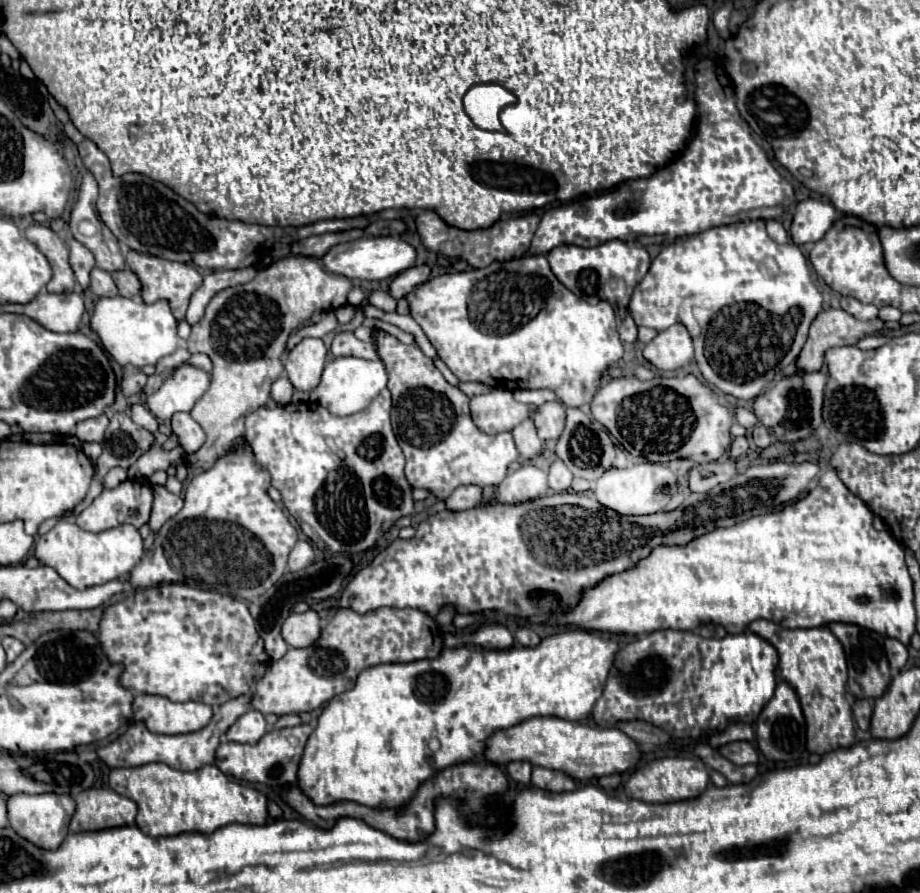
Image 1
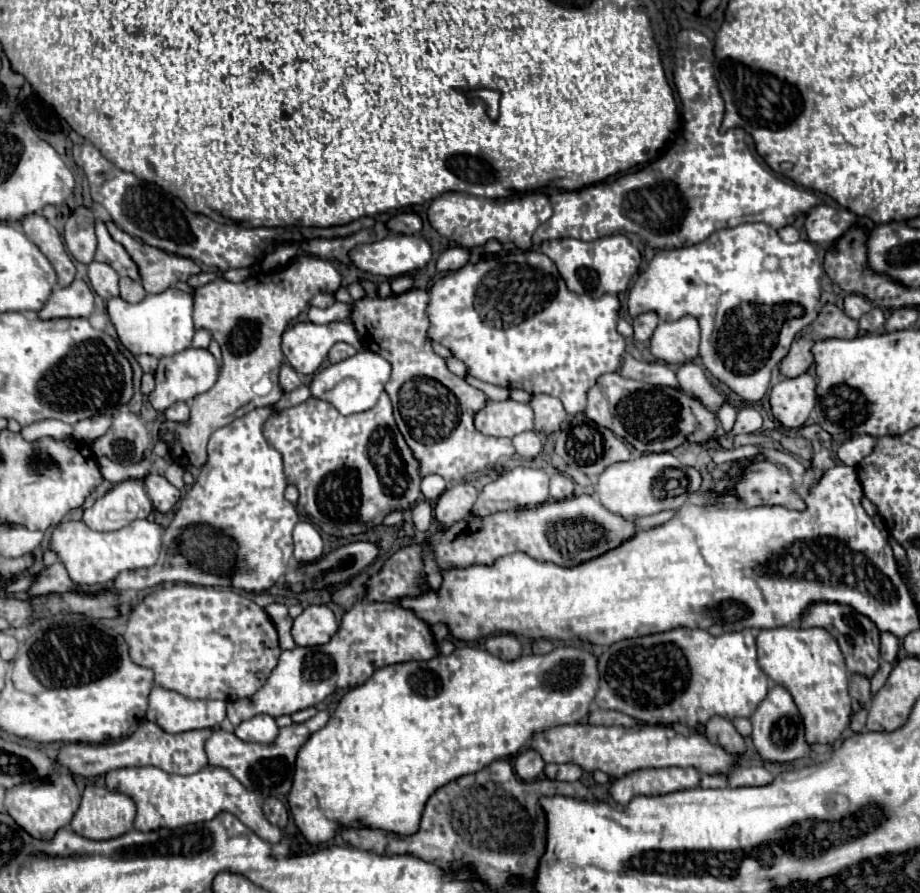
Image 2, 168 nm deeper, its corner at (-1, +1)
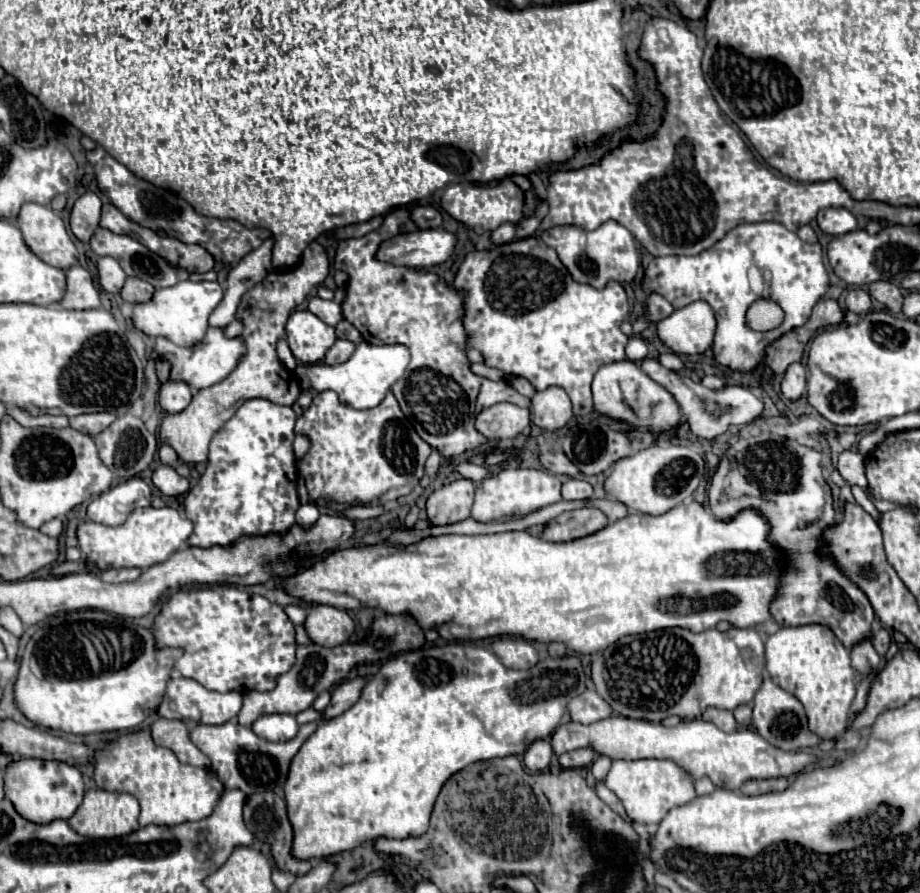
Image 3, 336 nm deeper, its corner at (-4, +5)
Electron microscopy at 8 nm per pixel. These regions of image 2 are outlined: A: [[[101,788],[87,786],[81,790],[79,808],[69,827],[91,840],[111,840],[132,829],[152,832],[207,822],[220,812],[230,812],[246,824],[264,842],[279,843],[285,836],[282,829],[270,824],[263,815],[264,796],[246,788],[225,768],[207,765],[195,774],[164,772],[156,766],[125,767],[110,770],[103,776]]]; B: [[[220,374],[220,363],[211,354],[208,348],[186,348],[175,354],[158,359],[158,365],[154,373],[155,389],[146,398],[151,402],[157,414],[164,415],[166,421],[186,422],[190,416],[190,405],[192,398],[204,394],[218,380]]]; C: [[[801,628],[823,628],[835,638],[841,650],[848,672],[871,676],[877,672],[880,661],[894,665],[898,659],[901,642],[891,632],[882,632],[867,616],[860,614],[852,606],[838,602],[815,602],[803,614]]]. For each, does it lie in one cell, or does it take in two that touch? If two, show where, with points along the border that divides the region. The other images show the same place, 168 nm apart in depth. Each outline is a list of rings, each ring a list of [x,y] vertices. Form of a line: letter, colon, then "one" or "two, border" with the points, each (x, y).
A: two, border (103, 785), (124, 793), (132, 800), (135, 805), (135, 815), (132, 822), (133, 828)
B: two, border (188, 404), (184, 401), (176, 401), (169, 405), (162, 414)
C: two, border (880, 631), (879, 646), (880, 660)

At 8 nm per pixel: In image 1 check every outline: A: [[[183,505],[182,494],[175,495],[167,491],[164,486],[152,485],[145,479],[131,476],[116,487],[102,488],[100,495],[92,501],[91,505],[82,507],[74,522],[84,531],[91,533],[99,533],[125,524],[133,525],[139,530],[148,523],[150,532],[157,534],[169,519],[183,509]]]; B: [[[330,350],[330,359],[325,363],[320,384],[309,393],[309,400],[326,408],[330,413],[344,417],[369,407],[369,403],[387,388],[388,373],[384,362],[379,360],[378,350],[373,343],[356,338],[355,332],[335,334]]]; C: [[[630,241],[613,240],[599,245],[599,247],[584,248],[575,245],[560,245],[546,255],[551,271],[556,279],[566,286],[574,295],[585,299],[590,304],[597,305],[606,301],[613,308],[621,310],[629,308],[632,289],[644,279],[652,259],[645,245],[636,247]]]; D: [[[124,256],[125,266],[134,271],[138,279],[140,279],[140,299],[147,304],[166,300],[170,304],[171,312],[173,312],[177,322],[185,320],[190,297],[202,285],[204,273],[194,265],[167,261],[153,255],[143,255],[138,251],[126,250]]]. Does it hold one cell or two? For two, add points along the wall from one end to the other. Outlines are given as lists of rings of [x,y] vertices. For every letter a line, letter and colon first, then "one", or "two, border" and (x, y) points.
A: two, border (153, 485), (152, 504), (148, 522)
B: two, border (332, 357), (350, 355), (378, 360)
C: one
D: one

